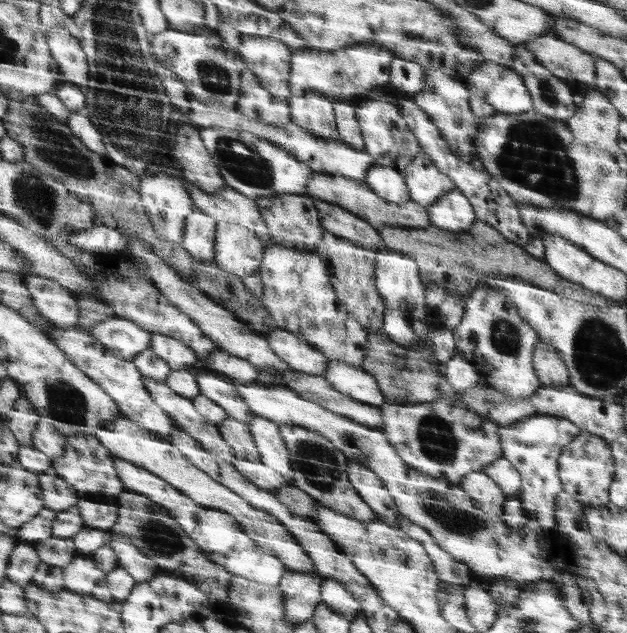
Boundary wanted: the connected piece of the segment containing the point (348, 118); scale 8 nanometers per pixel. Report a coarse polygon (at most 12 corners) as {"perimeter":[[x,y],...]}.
{"perimeter":[[333,100],[338,139],[356,150],[366,143],[354,106]]}

